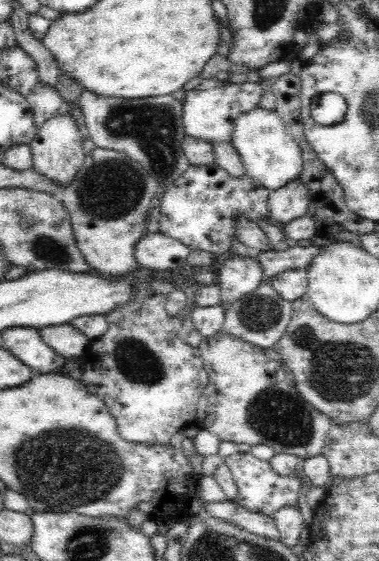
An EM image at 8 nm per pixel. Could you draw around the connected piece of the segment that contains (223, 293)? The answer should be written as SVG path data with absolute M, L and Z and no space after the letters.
M222 258L218 266L218 281L221 305L230 306L243 299L264 283L259 262L254 259Z

